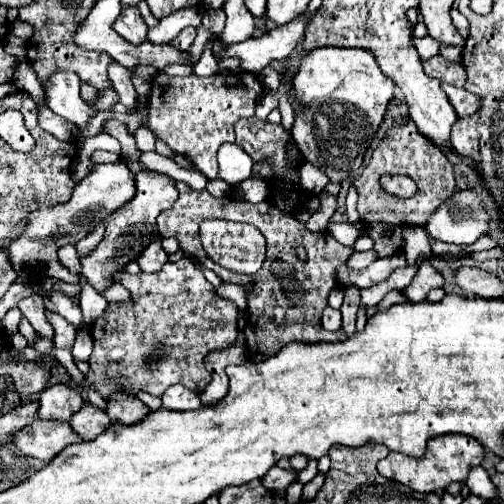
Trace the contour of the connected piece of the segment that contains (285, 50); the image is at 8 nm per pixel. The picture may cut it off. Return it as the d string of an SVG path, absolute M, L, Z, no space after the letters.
M304 15L296 17L294 21L280 25L278 29L272 29L260 37L250 37L242 43L236 43L228 49L220 41L214 43L214 55L220 57L240 57L242 59L242 69L250 73L260 73L270 61L274 59L286 59L292 49L296 47L298 39L304 35L304 29L310 19Z

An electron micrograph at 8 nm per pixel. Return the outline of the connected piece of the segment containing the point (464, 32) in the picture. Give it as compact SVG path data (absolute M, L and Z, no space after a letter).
M452 9L452 21L454 21L454 25L456 25L456 29L458 29L458 33L464 37L464 39L468 38L468 19L458 11L458 9Z

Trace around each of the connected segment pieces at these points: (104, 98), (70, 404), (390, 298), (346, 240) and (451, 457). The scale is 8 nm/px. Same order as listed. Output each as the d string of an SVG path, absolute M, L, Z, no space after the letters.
M112 88L100 91L98 93L98 101L92 103L94 107L98 107L98 111L109 111L111 107L119 102L117 93Z
M52 385L40 393L40 409L38 417L42 419L56 419L56 421L70 421L70 417L80 411L84 405L78 391L66 385Z
M390 291L380 303L378 303L378 311L384 311L384 309L388 309L388 307L392 307L394 303L404 303L404 301L408 301L400 291Z
M332 223L332 225L328 225L328 233L330 233L336 241L340 241L342 245L346 245L346 247L354 247L358 229L350 227L348 223Z
M440 435L428 441L428 449L420 459L414 459L402 453L390 453L386 459L378 463L378 473L386 479L392 479L410 487L412 491L436 493L436 491L442 491L452 481L460 481L460 483L466 481L468 471L472 467L478 467L482 459L484 459L484 447L476 439L466 435Z

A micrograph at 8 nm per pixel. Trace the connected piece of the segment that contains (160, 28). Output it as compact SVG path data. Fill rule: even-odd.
M190 7L190 9L180 9L164 19L158 21L156 27L148 29L147 41L152 43L168 43L170 39L174 39L184 27L188 25L196 25L202 21L202 15L204 15L204 9L200 7Z

